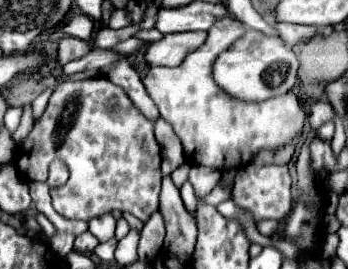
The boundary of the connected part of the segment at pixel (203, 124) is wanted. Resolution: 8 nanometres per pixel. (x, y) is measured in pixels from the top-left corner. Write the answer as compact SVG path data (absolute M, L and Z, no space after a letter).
M223 19L223 21L215 23L215 27L211 27L207 41L197 51L187 55L187 59L179 67L151 67L149 73L143 79L143 85L145 85L147 93L149 93L149 97L155 101L161 117L167 123L171 123L173 131L177 133L177 137L183 143L187 159L191 163L195 163L195 165L209 165L209 167L215 167L219 171L235 169L235 167L241 167L241 165L245 167L245 165L249 165L253 161L253 157L259 151L277 151L283 145L287 145L289 141L293 141L297 135L301 135L301 131L303 131L307 113L305 113L305 109L303 109L303 105L301 105L301 101L299 101L299 97L295 93L289 91L285 95L271 97L271 99L255 103L255 101L235 99L235 97L227 95L215 83L211 69L213 69L213 63L215 63L217 55L223 49L231 47L231 43L235 39L239 39L243 33L245 33L245 27L239 21Z

